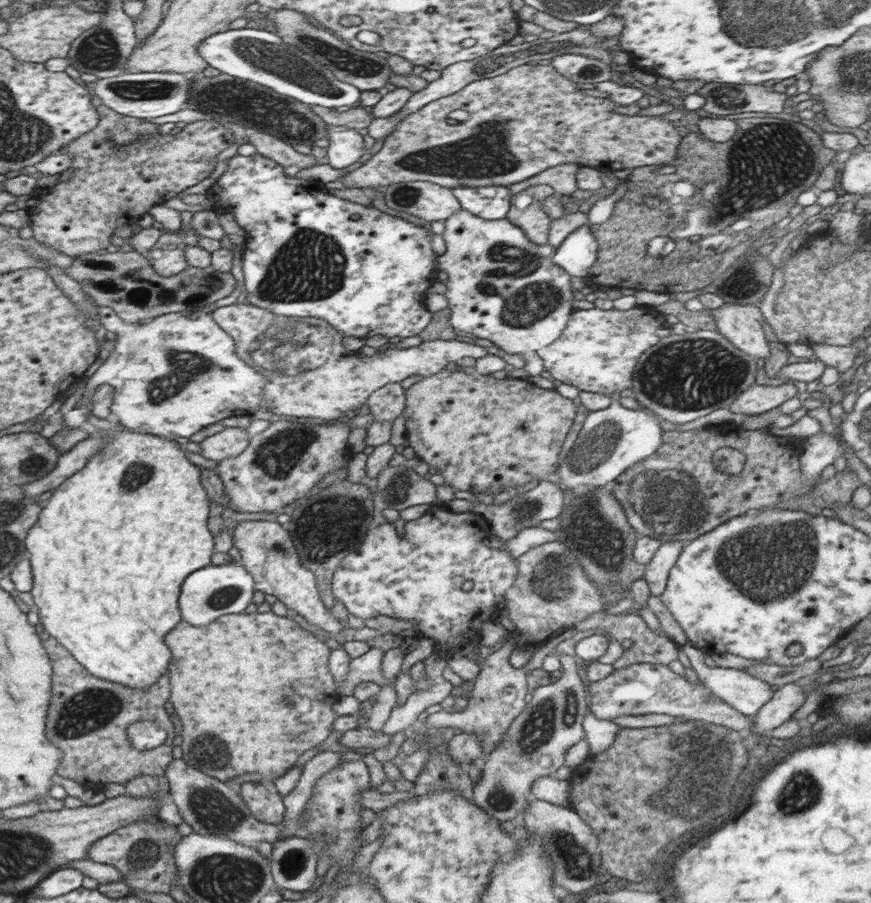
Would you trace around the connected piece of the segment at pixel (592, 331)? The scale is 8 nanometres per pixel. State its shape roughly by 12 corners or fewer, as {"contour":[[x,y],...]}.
{"contour":[[651,307],[571,313],[541,348],[556,383],[610,396],[631,388],[671,334]]}

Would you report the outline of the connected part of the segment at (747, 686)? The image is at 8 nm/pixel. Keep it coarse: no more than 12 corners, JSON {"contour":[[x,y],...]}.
{"contour":[[687,640],[681,651],[708,690],[754,716],[774,696],[770,683],[735,668],[707,667]]}

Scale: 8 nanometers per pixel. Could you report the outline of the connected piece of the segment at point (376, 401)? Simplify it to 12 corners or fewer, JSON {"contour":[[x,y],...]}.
{"contour":[[388,383],[367,401],[374,421],[393,421],[405,411],[405,389]]}

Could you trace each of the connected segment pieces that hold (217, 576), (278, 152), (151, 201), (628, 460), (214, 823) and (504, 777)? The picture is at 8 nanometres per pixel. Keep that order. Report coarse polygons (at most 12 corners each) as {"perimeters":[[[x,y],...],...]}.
{"perimeters":[[[243,562],[208,565],[180,590],[182,621],[244,613],[255,580]],[[254,130],[248,144],[256,153],[283,169],[317,165],[310,154],[300,154],[293,144]],[[97,106],[30,196],[34,237],[72,258],[200,185],[234,144],[212,118],[162,136]],[[590,411],[553,482],[602,487],[662,446],[660,418]],[[172,759],[170,801],[194,833],[244,846],[286,829],[254,818],[238,788]],[[575,659],[540,683],[480,761],[473,802],[516,818],[585,739]]]}

